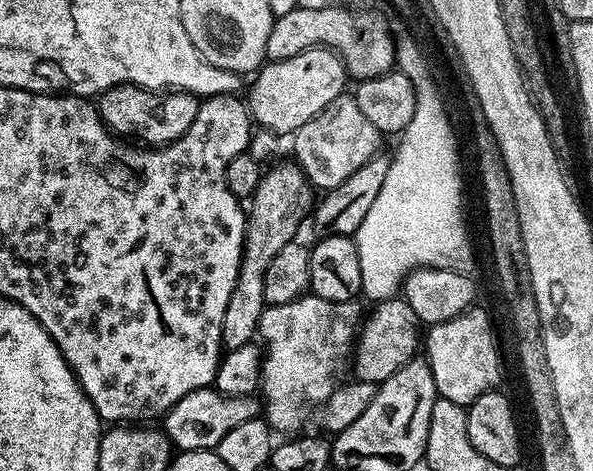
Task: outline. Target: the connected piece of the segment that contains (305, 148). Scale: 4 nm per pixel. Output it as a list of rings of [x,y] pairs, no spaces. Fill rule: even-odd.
[[[342,93],[338,99],[332,99],[320,113],[311,117],[311,121],[292,132],[292,139],[292,158],[301,167],[308,182],[317,189],[339,186],[379,151],[379,133],[375,125],[363,117],[363,109],[359,109],[356,98],[349,93]]]

